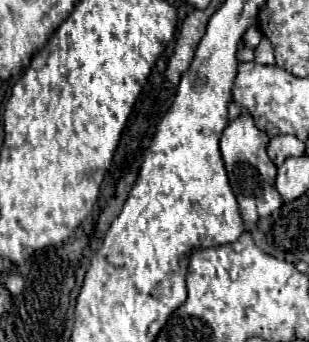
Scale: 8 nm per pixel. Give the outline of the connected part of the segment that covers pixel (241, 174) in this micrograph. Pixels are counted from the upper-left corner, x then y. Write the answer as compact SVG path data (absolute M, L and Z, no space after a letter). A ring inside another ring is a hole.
M241 114L237 120L229 122L221 136L221 156L227 168L229 184L237 196L239 212L245 222L257 222L259 218L265 218L281 208L283 200L281 194L275 188L275 166L267 156L267 144L269 136L261 132L249 114Z

